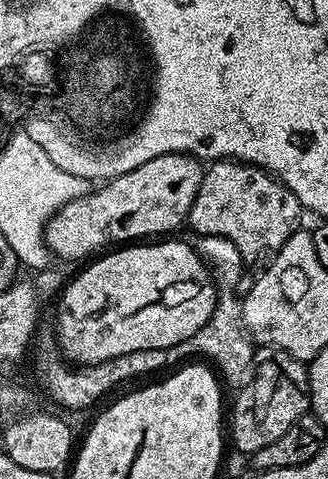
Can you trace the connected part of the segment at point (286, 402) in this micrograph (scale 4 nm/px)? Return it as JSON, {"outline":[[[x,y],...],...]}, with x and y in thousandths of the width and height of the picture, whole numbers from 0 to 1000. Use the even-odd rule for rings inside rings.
{"outline":[[[790,724],[774,731],[774,770],[759,800],[713,823],[716,848],[698,854],[698,921],[735,944],[771,950],[857,916],[905,875],[939,868],[948,818],[936,762],[893,749],[866,729]]]}

